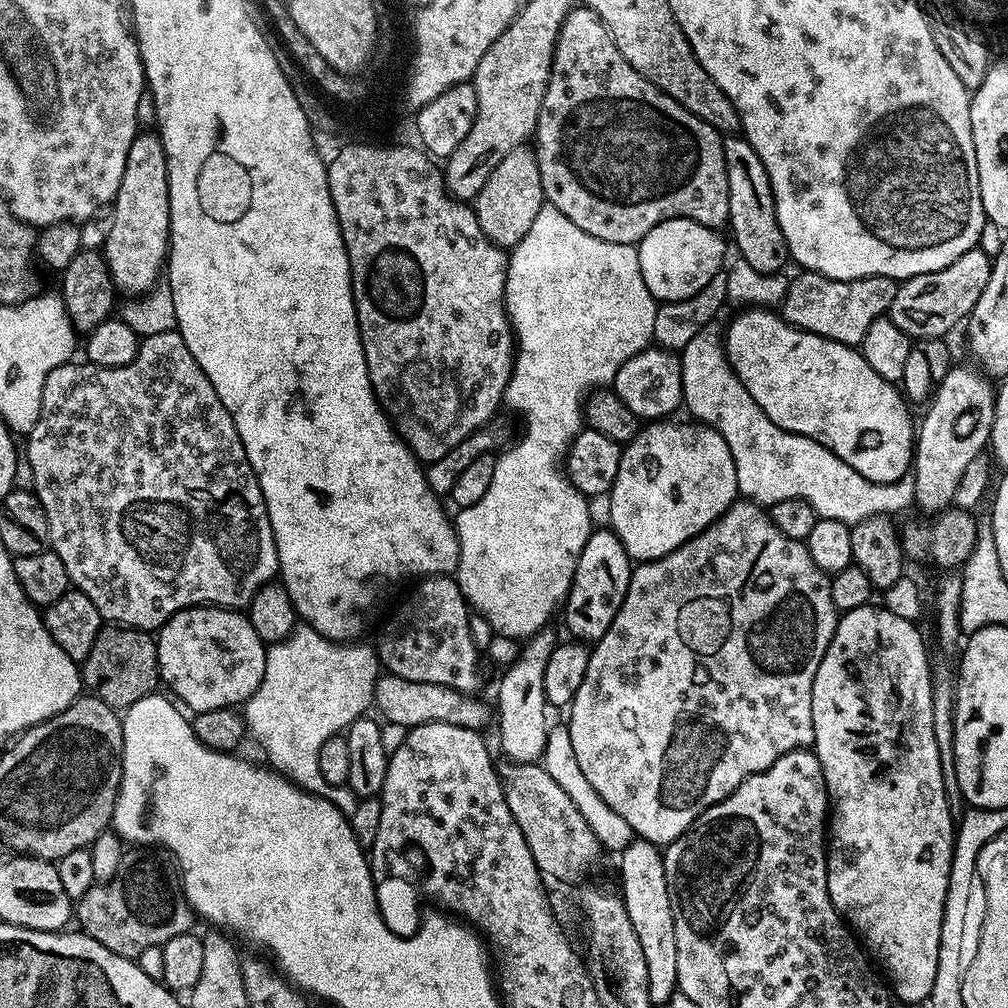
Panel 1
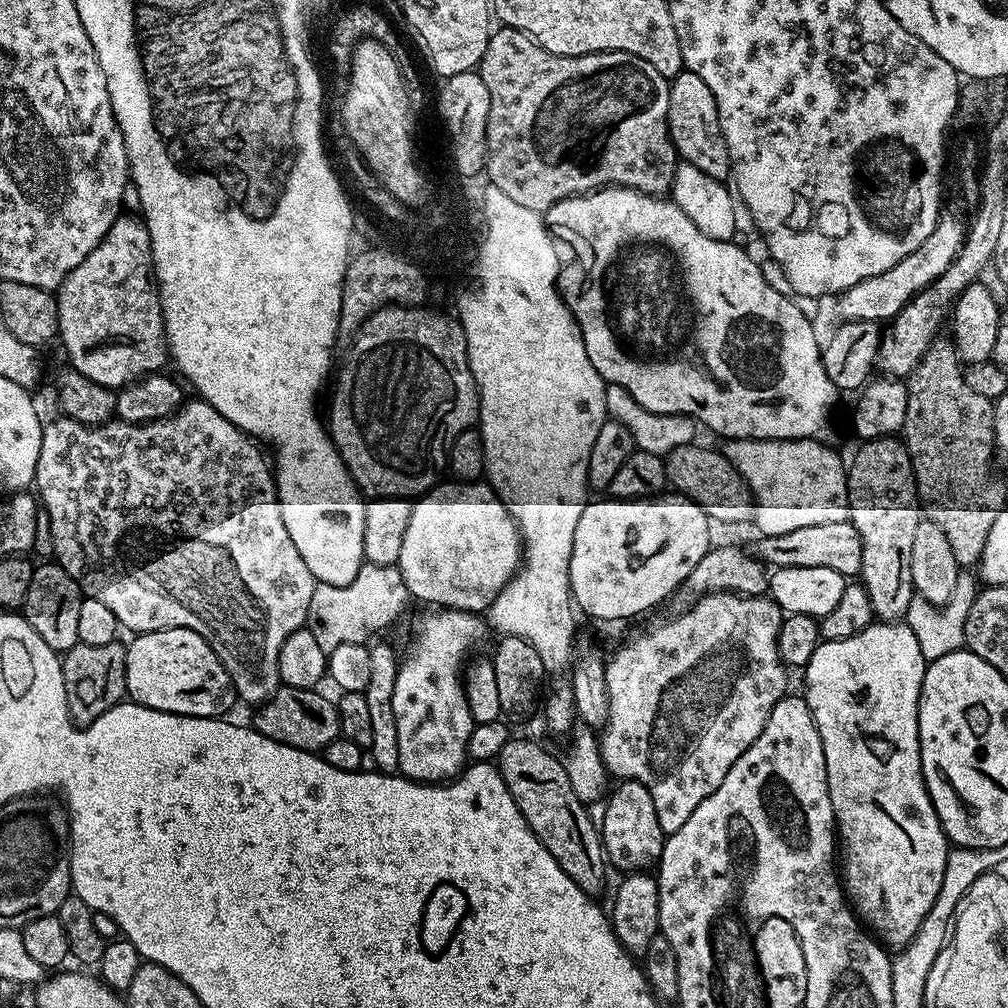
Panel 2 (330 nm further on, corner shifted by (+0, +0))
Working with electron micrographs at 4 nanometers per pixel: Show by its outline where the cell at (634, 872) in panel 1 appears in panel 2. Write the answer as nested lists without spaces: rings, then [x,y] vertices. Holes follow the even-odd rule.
[[[620,780],[617,785],[617,788],[615,785],[611,789],[603,805],[604,821],[601,819],[598,824],[604,842],[604,855],[613,869],[621,868],[621,873],[643,873],[651,869],[651,864],[653,867],[659,861],[666,833],[658,822],[658,810],[654,810],[654,798],[650,798],[650,790],[646,790],[642,782]]]

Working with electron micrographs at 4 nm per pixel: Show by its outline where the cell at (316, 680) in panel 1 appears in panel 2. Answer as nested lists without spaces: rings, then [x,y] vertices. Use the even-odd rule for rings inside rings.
[[[365,562],[358,570],[354,582],[344,586],[317,583],[314,598],[310,598],[306,626],[314,638],[318,638],[318,646],[322,646],[327,654],[334,650],[334,646],[342,646],[342,642],[365,643],[371,628],[386,627],[409,602],[406,582],[402,582],[399,567]]]

